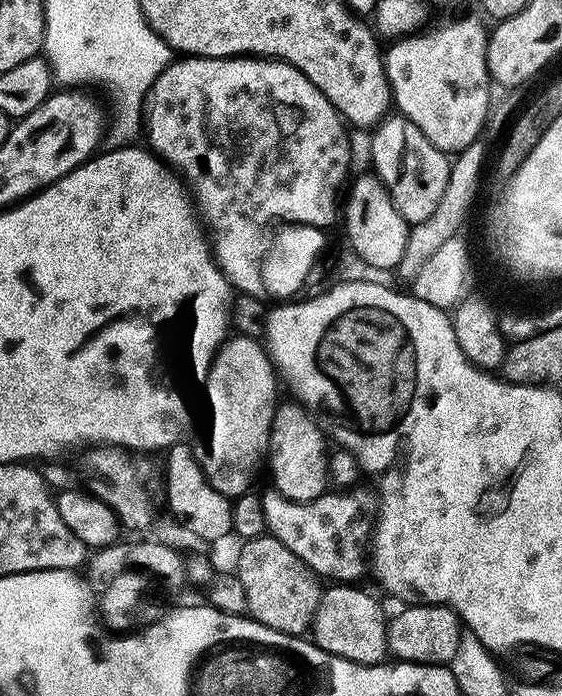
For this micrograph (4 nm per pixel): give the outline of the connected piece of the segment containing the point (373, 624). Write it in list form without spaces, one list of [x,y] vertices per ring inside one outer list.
[[[336,582],[320,593],[310,636],[318,647],[332,656],[346,658],[355,664],[382,664],[389,655],[388,621],[383,606],[370,593],[348,582]]]

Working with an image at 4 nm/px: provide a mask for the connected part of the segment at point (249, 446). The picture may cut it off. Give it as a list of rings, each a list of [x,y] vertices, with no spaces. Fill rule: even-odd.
[[[239,334],[233,335],[221,345],[212,361],[211,370],[204,383],[207,412],[204,430],[205,450],[197,451],[197,460],[207,483],[228,499],[235,500],[251,489],[254,474],[262,458],[265,459],[269,453],[273,418],[276,416],[278,407],[276,384],[278,385],[278,376],[275,365],[259,339]]]

